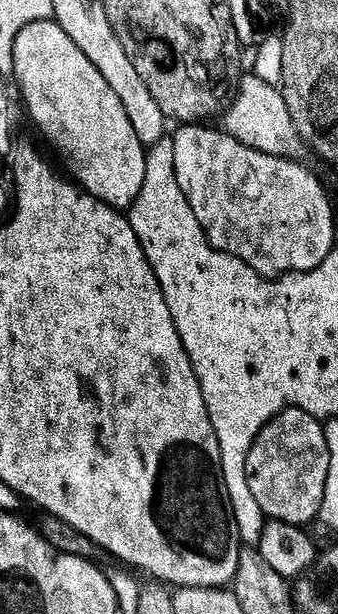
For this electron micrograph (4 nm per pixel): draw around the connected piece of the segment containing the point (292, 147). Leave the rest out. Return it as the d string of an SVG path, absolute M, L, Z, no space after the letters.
M254 73L241 77L240 88L231 96L230 102L223 112L223 119L224 134L234 137L234 141L238 141L258 153L297 161L305 158L303 156L306 155L304 140L301 139L294 121L288 116L286 101L282 97L279 86L262 81L262 77L258 77Z

